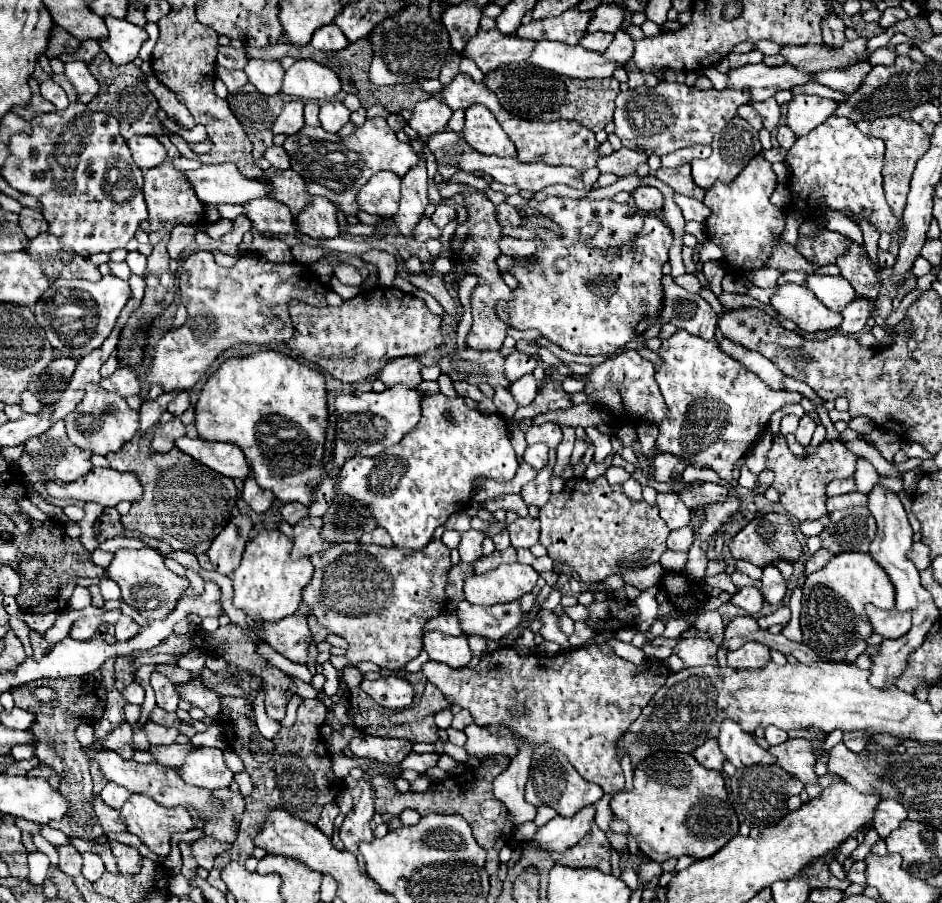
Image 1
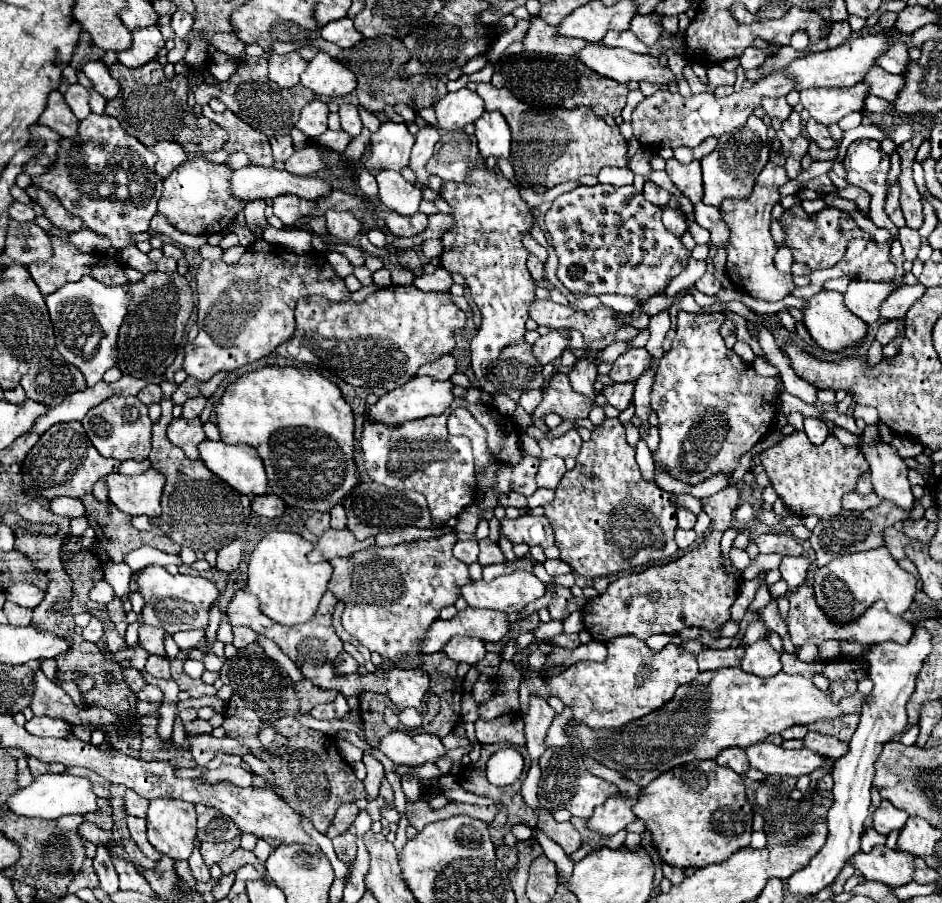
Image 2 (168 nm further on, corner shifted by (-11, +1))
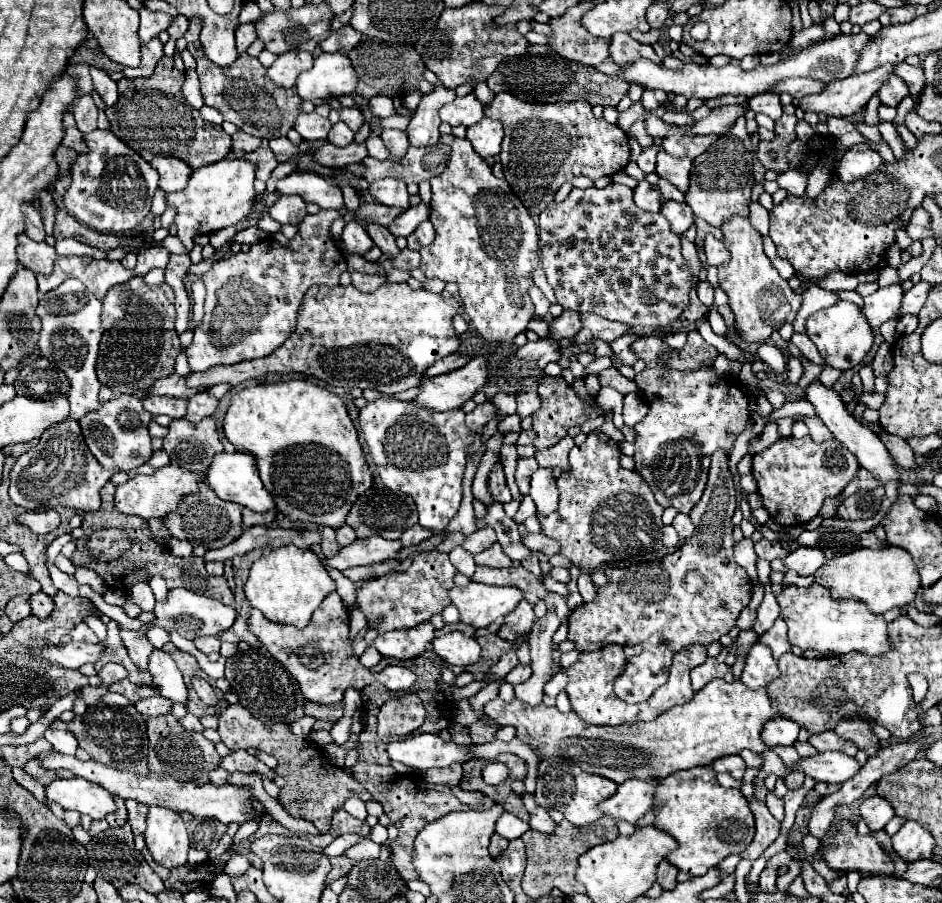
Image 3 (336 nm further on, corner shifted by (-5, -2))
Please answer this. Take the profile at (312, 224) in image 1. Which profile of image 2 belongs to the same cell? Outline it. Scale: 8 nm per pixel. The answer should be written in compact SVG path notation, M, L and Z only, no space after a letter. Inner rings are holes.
M329 210L325 214L327 218L327 228L329 228L329 234L333 238L337 238L339 242L353 242L361 232L363 232L363 224L351 214L351 212L335 212L335 210Z

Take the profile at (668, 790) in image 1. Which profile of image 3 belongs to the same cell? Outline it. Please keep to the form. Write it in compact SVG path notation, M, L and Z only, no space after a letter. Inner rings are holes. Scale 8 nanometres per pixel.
M693 767L691 771L677 771L675 775L669 775L667 779L659 781L657 791L655 791L655 821L653 825L659 831L669 833L677 841L677 849L667 855L667 861L675 865L679 871L689 873L689 875L705 875L711 867L715 867L721 859L725 859L731 853L743 853L745 847L751 843L755 835L755 825L753 825L753 815L749 809L747 799L739 789L725 789L717 783L713 767Z

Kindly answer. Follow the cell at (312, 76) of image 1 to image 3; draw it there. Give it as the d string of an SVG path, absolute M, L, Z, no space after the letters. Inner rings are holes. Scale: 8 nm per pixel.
M321 53L309 71L297 77L297 93L305 101L323 99L327 95L341 97L355 91L357 77L351 61L343 53Z

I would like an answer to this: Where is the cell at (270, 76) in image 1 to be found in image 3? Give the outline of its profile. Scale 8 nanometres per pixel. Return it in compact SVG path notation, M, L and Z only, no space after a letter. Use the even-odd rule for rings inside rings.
M291 51L291 53L283 53L275 59L275 63L267 69L267 77L275 85L289 89L295 85L297 75L305 69L311 69L311 67L313 67L313 55L311 53Z

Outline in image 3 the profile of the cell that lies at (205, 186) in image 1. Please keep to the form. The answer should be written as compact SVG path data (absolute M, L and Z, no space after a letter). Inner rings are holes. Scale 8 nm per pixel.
M295 171L283 181L277 181L277 191L285 195L301 195L305 203L317 203L321 209L343 209L341 189L317 173Z

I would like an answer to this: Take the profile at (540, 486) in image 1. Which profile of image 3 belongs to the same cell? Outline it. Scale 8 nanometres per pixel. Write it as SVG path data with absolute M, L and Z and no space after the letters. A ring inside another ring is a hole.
M525 495L525 497L523 497L523 503L519 505L519 511L517 511L517 515L515 515L515 521L517 521L517 523L523 523L527 517L531 517L531 515L535 515L535 513L537 513L537 507L535 507L533 499L531 499L529 495Z

